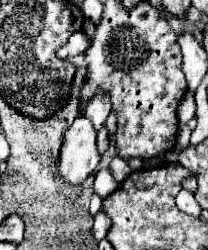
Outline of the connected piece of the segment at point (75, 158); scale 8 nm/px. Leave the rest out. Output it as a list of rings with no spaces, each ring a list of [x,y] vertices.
[[[80,116],[64,132],[64,146],[60,146],[60,158],[56,166],[56,176],[72,186],[84,182],[100,162],[96,152],[96,132],[92,124]]]

